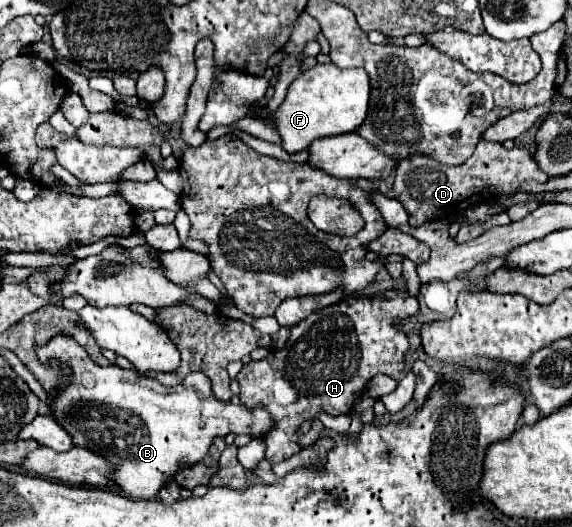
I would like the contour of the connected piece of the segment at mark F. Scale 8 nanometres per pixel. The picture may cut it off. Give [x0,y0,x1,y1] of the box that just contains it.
[273,63,369,153]

